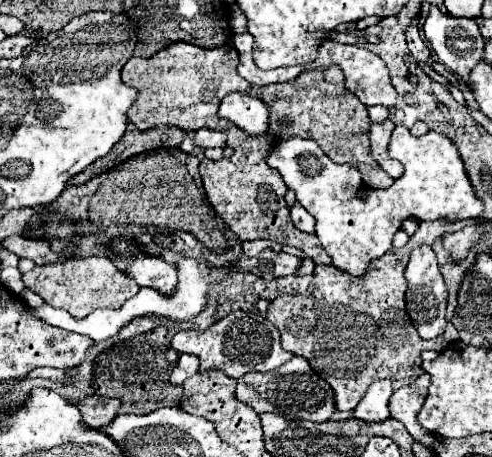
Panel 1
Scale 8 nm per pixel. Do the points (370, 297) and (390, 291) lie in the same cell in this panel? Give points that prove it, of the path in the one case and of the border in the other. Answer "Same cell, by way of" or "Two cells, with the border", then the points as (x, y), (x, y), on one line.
Same cell, by way of (380, 291)

